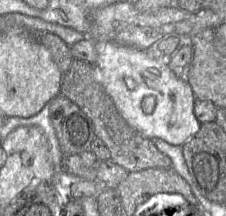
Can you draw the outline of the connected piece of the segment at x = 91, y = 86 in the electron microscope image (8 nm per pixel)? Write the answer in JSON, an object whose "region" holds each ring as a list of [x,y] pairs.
{"region":[[[74,59],[68,71],[63,74],[60,94],[76,104],[91,120],[96,137],[106,145],[110,151],[110,160],[114,163],[122,166],[128,172],[148,168],[172,168],[170,158],[161,153],[151,139],[145,138],[128,125],[119,114],[111,97],[95,80],[94,65]]]}

